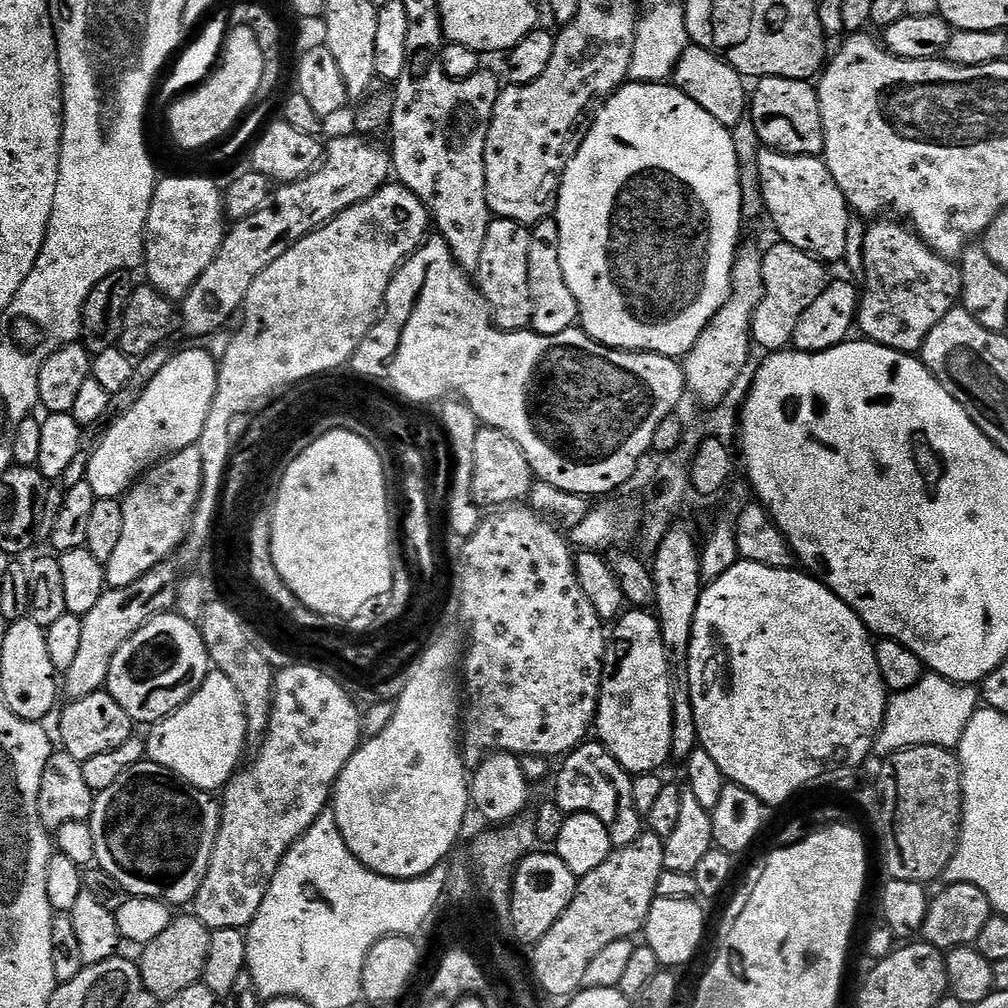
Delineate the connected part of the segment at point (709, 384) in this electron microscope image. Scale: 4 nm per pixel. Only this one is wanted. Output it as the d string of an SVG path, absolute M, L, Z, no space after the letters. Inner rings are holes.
M745 243L736 253L732 267L732 292L728 301L714 314L712 321L702 330L698 342L683 357L684 383L687 391L701 405L715 406L727 401L732 395L732 387L740 380L744 367L748 364L748 351L753 351L752 319L764 297L764 257L762 248Z

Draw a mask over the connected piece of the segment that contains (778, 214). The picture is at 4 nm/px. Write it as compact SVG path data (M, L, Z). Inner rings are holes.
M761 151L761 190L767 219L772 219L781 241L818 260L843 261L846 257L846 230L850 230L850 209L838 182L820 156L786 156L783 152Z

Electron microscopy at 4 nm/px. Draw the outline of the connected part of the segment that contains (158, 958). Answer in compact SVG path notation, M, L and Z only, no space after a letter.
M194 914L188 916L173 915L170 926L158 934L154 942L143 945L144 952L138 959L140 983L143 991L151 994L158 1001L178 998L182 990L190 990L190 986L201 983L206 970L206 958L210 955L210 938L213 931Z

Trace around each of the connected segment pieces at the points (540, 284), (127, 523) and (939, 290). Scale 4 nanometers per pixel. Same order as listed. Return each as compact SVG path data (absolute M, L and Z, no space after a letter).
M555 219L540 220L531 225L530 234L530 298L534 302L534 318L531 331L540 336L562 334L562 330L577 327L580 319L578 302L566 286L560 261L560 235Z
M193 446L167 456L159 464L148 469L122 497L122 534L110 562L104 566L104 582L108 588L125 588L136 582L154 566L165 563L172 551L183 545L192 523L192 512L202 490L202 454L199 447Z
M880 218L869 223L864 233L864 288L862 284L858 332L863 339L871 340L873 344L916 354L926 342L926 334L930 334L930 330L934 330L934 326L938 326L938 322L942 322L942 318L946 318L946 314L950 314L950 310L961 303L960 291L964 283L959 267L946 257L939 256L911 227L895 219L884 219L892 218Z

